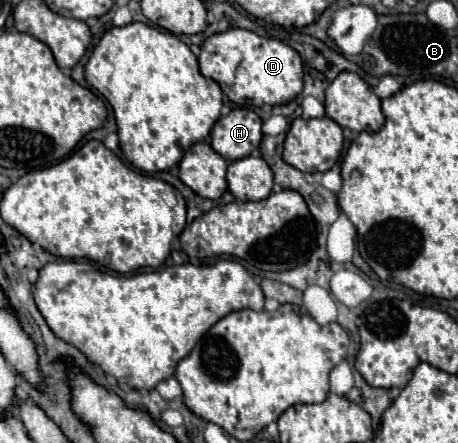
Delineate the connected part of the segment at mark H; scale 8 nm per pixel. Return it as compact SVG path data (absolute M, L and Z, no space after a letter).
M242 107L232 109L226 117L220 117L210 133L212 149L216 149L216 153L220 153L226 161L236 161L236 159L248 157L260 145L260 141L262 141L262 119L254 111L242 109Z

